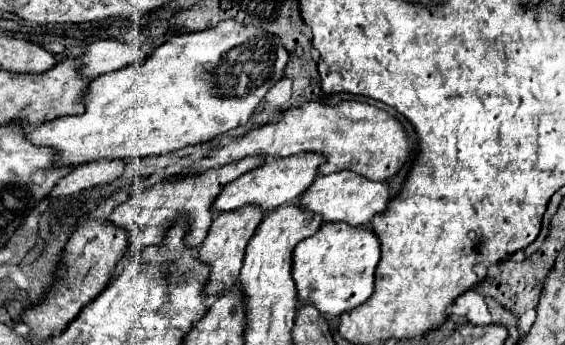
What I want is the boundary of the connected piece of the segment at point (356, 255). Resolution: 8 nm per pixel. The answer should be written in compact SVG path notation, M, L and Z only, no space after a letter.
M324 223L312 237L296 245L292 253L292 279L298 291L300 305L314 305L328 323L336 321L342 313L362 305L372 295L374 269L380 261L380 243L368 227L350 227L348 223Z

